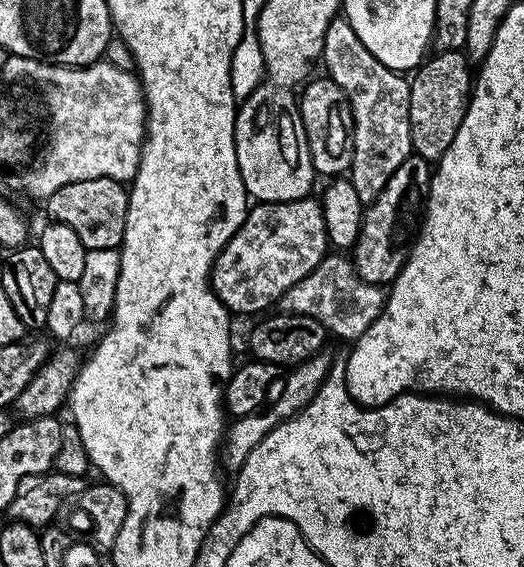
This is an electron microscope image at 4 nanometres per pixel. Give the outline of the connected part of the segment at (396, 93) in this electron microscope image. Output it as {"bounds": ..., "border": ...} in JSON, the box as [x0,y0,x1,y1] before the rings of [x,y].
{"bounds":[321,17,413,205],"border":[[[336,17],[329,29],[325,29],[321,63],[327,66],[329,78],[341,85],[351,106],[355,136],[349,178],[364,205],[372,203],[377,193],[385,189],[389,177],[397,173],[397,165],[408,162],[413,155],[409,133],[410,82],[400,72],[381,65],[381,61],[361,45],[361,37],[353,33],[353,25],[349,25],[345,17]]]}

